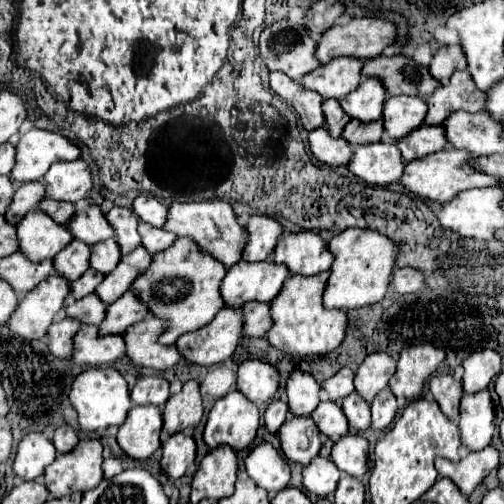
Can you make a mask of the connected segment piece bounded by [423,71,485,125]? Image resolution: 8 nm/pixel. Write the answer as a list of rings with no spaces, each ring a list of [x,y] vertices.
[[[455,71],[447,83],[437,87],[433,95],[427,99],[427,115],[423,119],[425,125],[439,125],[445,115],[463,109],[469,113],[477,113],[485,109],[485,93],[473,87],[473,79],[469,79],[469,71]]]

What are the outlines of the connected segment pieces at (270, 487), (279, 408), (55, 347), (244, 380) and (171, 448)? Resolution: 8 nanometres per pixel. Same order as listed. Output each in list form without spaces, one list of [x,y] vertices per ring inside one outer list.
[[[261,443],[253,447],[253,451],[245,459],[245,467],[249,477],[259,487],[263,487],[271,499],[289,485],[291,467],[271,443]]]
[[[273,399],[273,401],[267,405],[265,415],[263,415],[265,427],[267,427],[271,433],[277,433],[279,427],[281,427],[281,425],[285,423],[285,419],[287,419],[287,411],[289,411],[289,407],[287,407],[285,401]]]
[[[69,317],[51,323],[49,331],[47,331],[49,351],[53,355],[57,355],[59,359],[69,359],[69,351],[73,347],[73,331],[77,331],[77,327],[79,327],[79,323]]]
[[[259,359],[241,363],[237,371],[237,389],[249,399],[259,403],[269,403],[279,387],[279,371]]]
[[[185,431],[169,435],[163,441],[161,467],[171,479],[179,479],[187,473],[189,465],[195,461],[195,455],[197,455],[197,445],[193,435],[187,435]]]

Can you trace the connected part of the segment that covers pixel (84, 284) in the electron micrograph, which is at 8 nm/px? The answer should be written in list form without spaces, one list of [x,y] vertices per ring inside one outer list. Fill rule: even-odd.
[[[87,269],[87,271],[81,275],[81,279],[75,279],[75,281],[69,283],[71,295],[73,295],[75,299],[81,299],[81,297],[93,293],[95,287],[97,287],[97,283],[101,283],[101,279],[103,279],[103,275],[101,275],[99,271]]]

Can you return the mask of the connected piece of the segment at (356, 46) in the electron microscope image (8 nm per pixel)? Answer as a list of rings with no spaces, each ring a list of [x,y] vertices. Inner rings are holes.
[[[377,17],[351,19],[345,25],[329,27],[317,41],[315,59],[325,65],[335,57],[347,55],[357,59],[373,59],[395,41],[395,29],[389,21]]]

